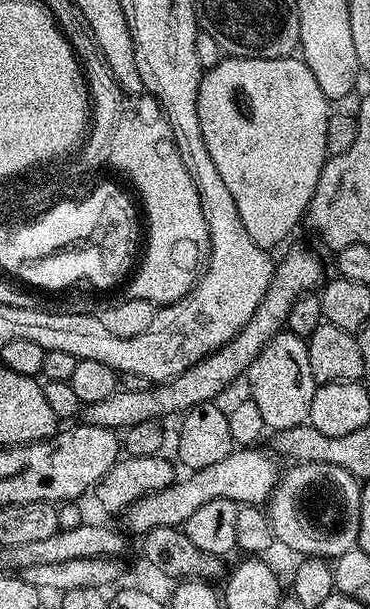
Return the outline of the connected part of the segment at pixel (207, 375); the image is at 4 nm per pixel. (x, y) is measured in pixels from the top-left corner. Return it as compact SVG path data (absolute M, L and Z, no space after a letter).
M307 247L293 248L283 260L278 260L269 289L265 289L265 297L261 297L249 321L229 342L223 344L212 355L206 355L201 362L185 369L185 373L168 379L165 383L157 383L147 389L133 392L120 389L109 393L109 397L103 398L102 401L86 404L81 411L82 422L119 433L141 421L162 420L163 415L178 416L180 413L186 413L191 407L218 400L218 395L234 379L242 380L246 376L253 361L257 361L261 349L269 345L271 338L286 328L293 301L297 301L297 297L302 295L312 294L324 279L322 261Z

